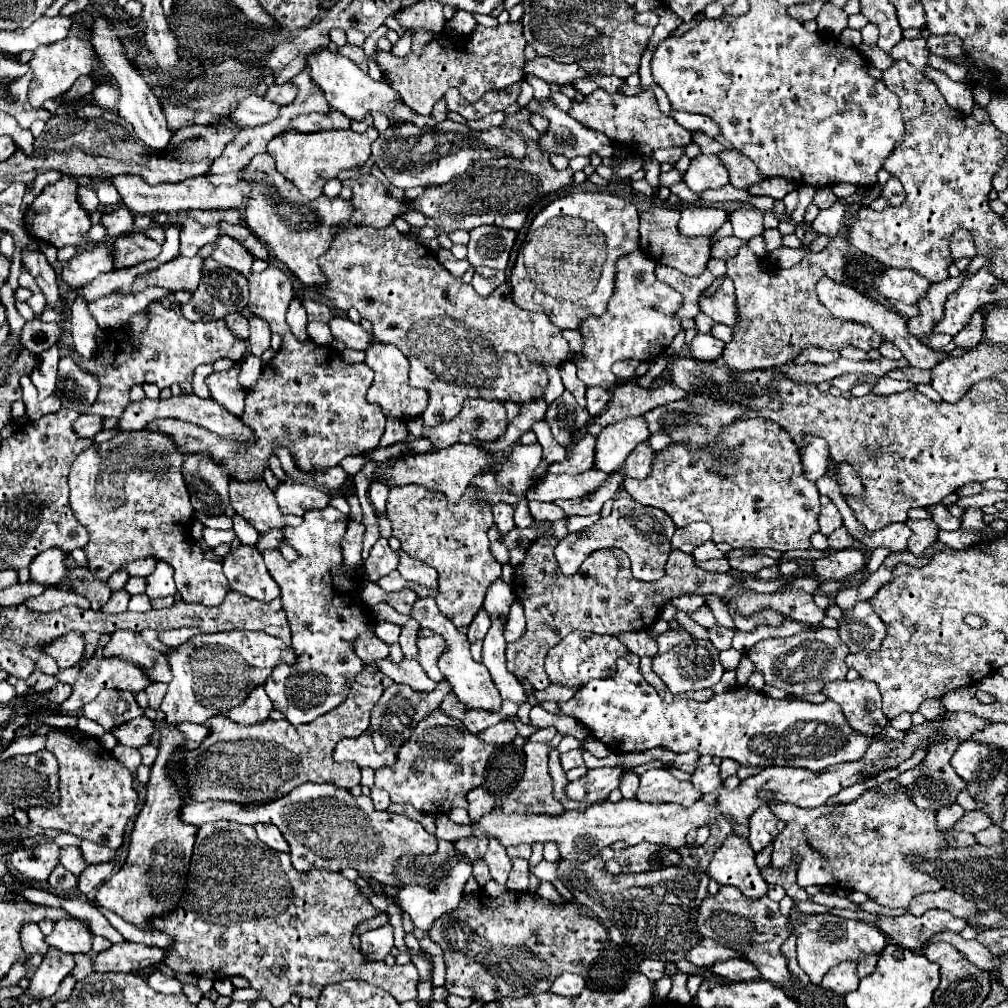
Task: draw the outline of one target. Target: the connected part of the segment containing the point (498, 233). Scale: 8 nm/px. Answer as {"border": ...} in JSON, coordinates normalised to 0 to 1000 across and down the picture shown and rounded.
{"border":[[[494,224],[468,226],[464,240],[464,258],[468,260],[468,264],[486,264],[492,268],[500,268],[510,238],[510,228]]]}

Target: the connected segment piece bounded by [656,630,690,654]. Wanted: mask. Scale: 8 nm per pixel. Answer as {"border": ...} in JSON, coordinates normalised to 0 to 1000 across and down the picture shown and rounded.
{"border":[[[663,625],[663,627],[655,629],[655,631],[651,631],[653,647],[655,647],[655,649],[663,647],[663,645],[665,645],[665,643],[669,643],[671,639],[675,639],[679,633],[685,633],[685,629],[683,629],[681,625],[675,625],[675,627],[667,627],[667,625]]]}

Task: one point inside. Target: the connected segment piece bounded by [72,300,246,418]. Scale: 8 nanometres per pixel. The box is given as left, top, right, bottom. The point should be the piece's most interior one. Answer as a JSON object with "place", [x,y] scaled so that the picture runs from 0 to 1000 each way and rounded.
{"place":[169,346]}

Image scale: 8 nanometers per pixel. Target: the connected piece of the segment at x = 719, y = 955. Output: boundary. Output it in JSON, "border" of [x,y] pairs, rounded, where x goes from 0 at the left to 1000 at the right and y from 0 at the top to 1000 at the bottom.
{"border":[[[696,931],[696,935],[681,946],[681,952],[688,954],[690,958],[704,958],[704,956],[710,956],[712,952],[724,952],[724,950],[736,950],[736,948],[738,948],[736,944],[722,940],[706,931]]]}

